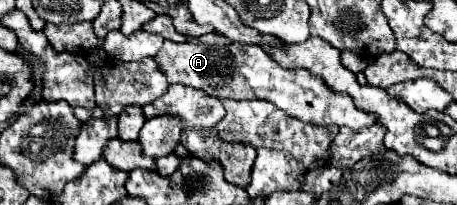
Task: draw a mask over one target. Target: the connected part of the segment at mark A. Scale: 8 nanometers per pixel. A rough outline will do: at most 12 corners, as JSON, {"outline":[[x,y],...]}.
{"outline":[[218,33],[164,41],[170,85],[264,99],[290,117],[358,131],[350,95],[260,45]]}

